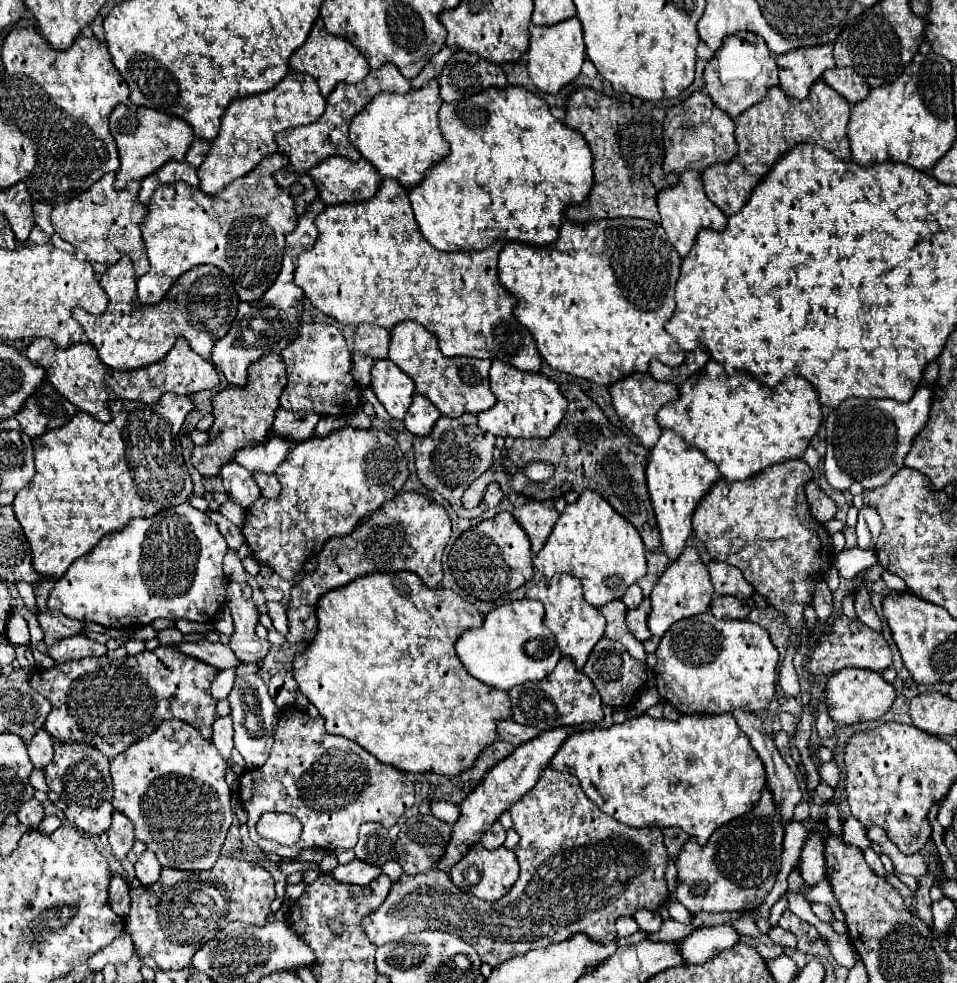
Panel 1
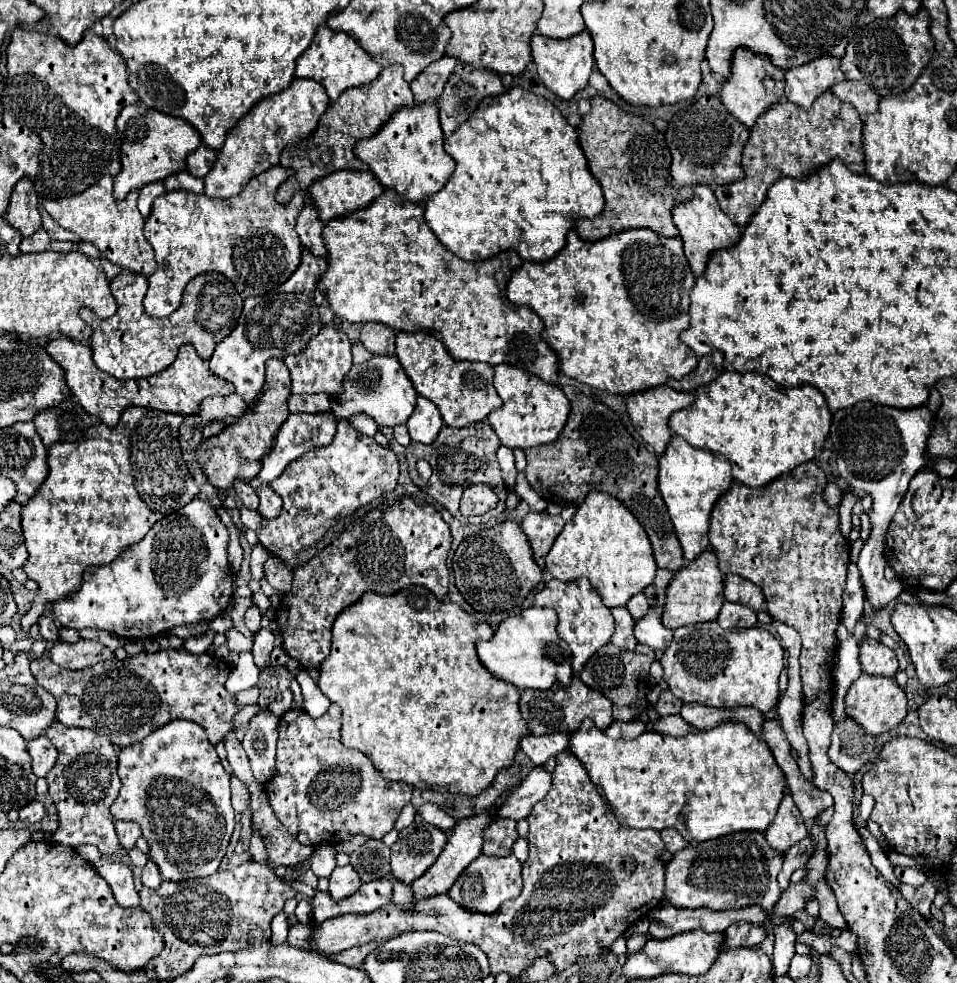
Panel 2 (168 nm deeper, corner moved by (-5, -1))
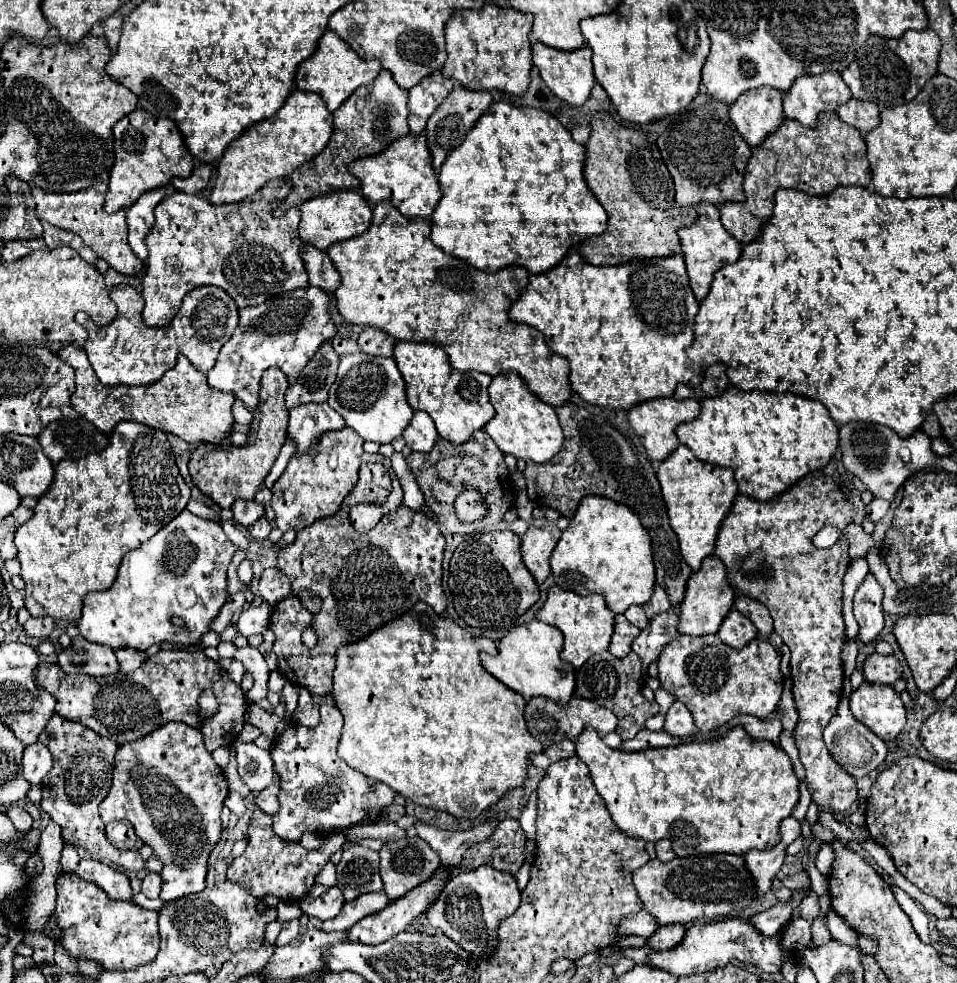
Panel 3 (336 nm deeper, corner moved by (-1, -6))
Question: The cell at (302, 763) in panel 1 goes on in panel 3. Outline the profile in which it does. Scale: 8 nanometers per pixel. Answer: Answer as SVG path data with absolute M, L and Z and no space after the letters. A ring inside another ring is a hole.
M322 703L320 715L320 725L312 729L290 723L276 737L270 749L274 769L280 777L280 811L274 815L274 831L286 841L300 841L302 833L306 831L330 835L362 821L374 821L386 807L394 803L396 797L396 791L368 779L360 771L348 767L336 755L336 745L340 741L342 729L342 713L332 703Z

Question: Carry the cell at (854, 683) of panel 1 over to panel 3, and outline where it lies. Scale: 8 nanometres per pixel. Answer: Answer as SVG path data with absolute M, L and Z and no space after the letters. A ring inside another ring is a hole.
M862 683L850 693L852 715L884 741L894 741L906 725L906 709L890 685Z

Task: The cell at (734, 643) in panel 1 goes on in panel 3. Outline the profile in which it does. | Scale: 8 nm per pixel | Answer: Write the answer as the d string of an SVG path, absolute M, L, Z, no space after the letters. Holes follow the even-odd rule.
M680 635L670 641L658 657L658 679L662 687L682 701L694 715L698 731L706 733L724 725L734 715L766 719L776 711L782 693L778 651L762 639L750 641L744 649L726 647L718 635Z

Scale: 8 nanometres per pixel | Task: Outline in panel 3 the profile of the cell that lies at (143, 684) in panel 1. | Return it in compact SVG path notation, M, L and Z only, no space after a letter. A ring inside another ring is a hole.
M158 651L146 659L134 673L116 673L90 679L90 675L64 675L54 663L38 665L38 685L56 697L56 713L68 721L82 723L98 735L112 739L116 745L132 743L164 723L182 721L200 729L208 751L228 747L238 739L244 727L246 697L232 677L202 651ZM204 689L212 689L218 699L218 711L212 717L200 715L198 697Z

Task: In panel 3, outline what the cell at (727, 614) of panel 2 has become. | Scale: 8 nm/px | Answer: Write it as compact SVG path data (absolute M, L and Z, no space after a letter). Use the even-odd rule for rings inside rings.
M732 609L726 619L722 621L720 625L720 631L718 631L718 637L734 647L734 649L742 649L746 643L750 643L752 639L756 639L758 635L758 629L754 627L754 623L750 619L746 619L740 611Z

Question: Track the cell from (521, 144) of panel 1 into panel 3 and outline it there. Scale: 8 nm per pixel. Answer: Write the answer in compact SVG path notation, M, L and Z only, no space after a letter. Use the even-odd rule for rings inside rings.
M508 99L504 101L498 101L498 103L492 103L488 107L488 111L478 119L478 123L468 131L464 143L460 147L456 147L448 157L446 161L442 163L440 167L440 173L438 173L438 181L442 185L442 199L438 203L438 207L434 209L432 213L432 219L430 219L430 225L432 225L432 241L434 245L438 245L440 249L444 249L446 253L458 257L458 259L464 259L466 263L470 263L472 267L476 269L482 269L486 273L494 273L502 267L508 267L508 265L522 265L526 267L530 273L544 273L548 269L552 269L554 265L558 265L562 261L562 257L568 253L568 249L572 245L576 245L578 241L590 237L590 235L600 235L604 233L606 229L606 211L604 207L598 203L598 199L594 197L594 193L588 189L586 181L584 181L584 175L582 175L582 167L584 167L584 145L576 143L568 129L562 127L562 123L552 117L550 113L542 111L542 109L534 109L534 107L516 107L512 105Z

